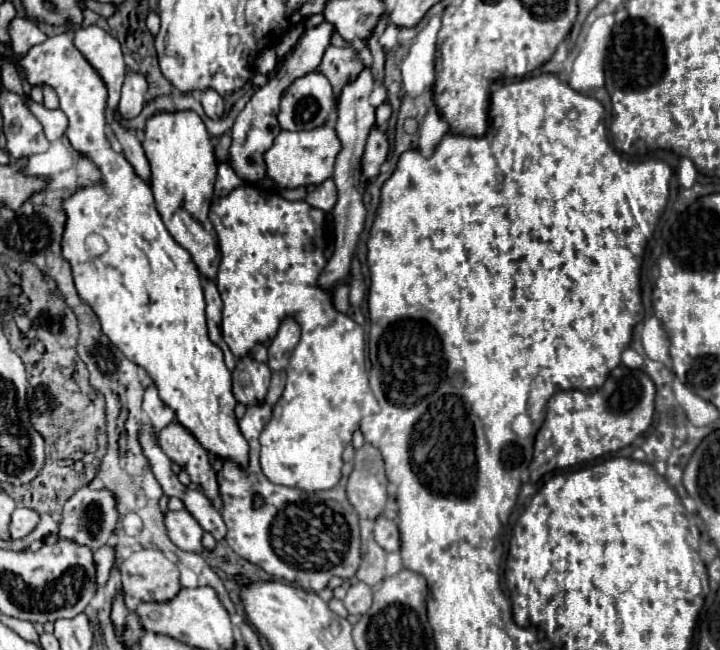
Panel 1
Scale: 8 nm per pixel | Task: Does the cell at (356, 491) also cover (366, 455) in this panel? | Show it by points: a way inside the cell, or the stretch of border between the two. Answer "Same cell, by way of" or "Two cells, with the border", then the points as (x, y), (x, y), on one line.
Same cell, by way of (363, 473)

